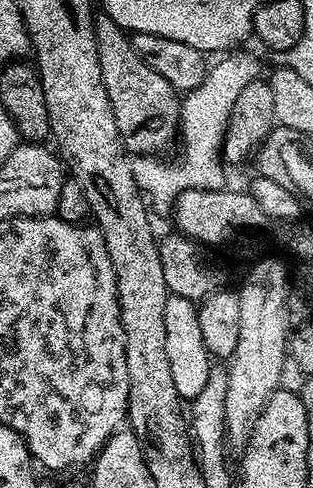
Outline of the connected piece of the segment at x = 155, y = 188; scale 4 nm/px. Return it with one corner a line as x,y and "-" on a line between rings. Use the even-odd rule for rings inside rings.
239,48
222,55
221,60
210,65
205,80
182,97
179,110
180,157
167,161
160,155
138,155
131,162
131,171
143,203
152,215
168,215
182,191
217,191
226,187
223,142
231,122
234,101
246,85
258,81
262,75
258,58
245,51
246,49

